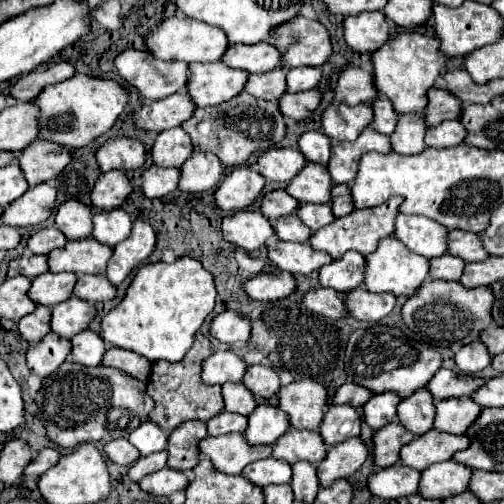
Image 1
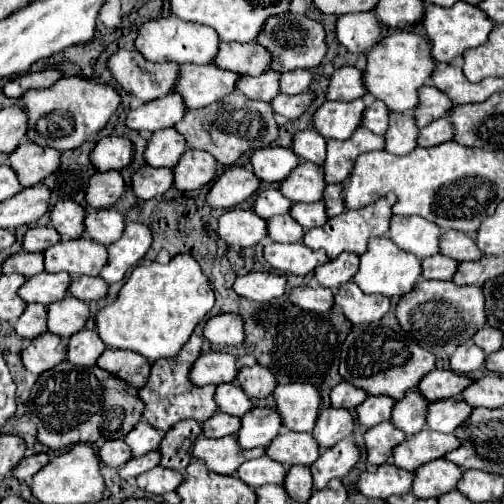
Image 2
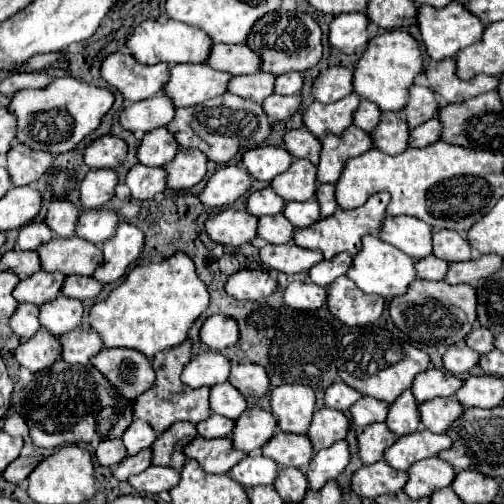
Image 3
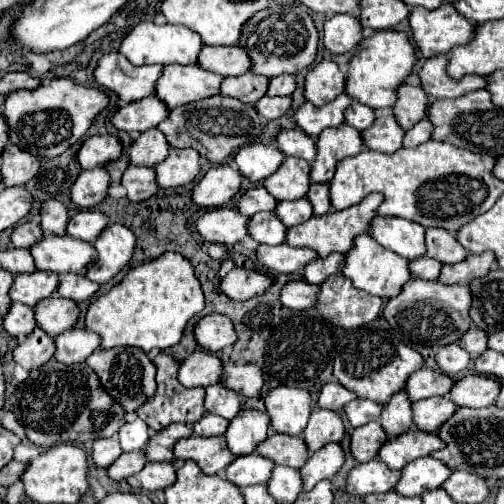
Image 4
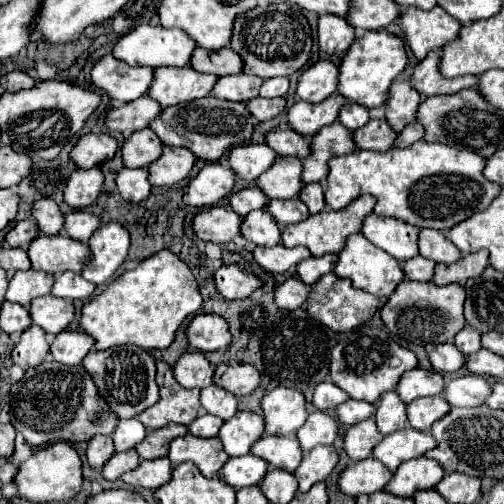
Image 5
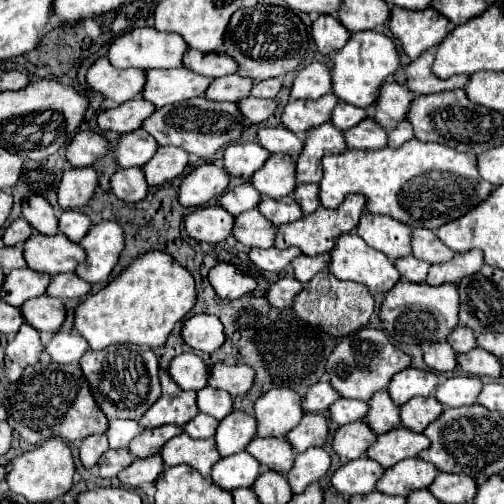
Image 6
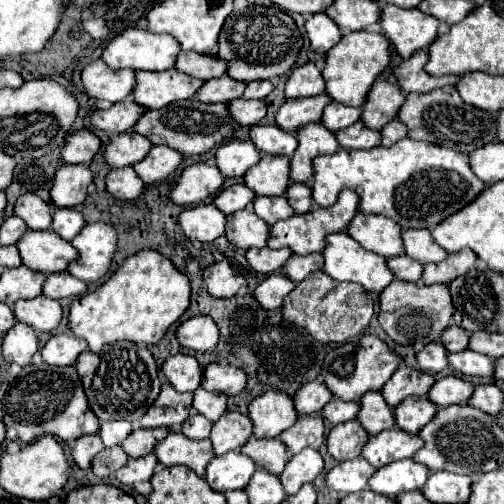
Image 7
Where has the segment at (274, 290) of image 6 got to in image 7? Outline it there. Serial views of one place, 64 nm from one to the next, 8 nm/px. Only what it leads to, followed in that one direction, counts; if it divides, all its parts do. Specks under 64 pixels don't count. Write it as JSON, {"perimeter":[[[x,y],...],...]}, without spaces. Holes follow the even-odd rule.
{"perimeter":[[[284,274],[270,276],[270,278],[266,278],[264,282],[258,284],[254,298],[260,302],[262,308],[276,310],[276,308],[282,308],[284,298],[292,292],[294,286],[296,284],[292,280],[288,280],[288,276],[284,276]]]}

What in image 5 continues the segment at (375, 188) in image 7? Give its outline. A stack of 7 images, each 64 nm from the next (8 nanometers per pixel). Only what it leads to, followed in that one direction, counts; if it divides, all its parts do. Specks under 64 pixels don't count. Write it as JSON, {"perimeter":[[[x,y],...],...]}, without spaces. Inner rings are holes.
{"perimeter":[[[424,140],[410,148],[392,148],[388,152],[356,150],[330,160],[326,204],[332,210],[340,210],[358,196],[372,194],[378,198],[374,208],[376,214],[392,216],[418,228],[456,226],[472,214],[488,208],[502,190],[500,184],[492,184],[482,176],[484,164],[486,158],[476,156],[476,152]]]}

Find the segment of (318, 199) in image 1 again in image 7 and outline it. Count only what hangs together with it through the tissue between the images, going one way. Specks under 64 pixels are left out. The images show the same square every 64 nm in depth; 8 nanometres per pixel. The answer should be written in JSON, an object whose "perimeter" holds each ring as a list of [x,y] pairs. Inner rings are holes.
{"perimeter":[[[264,154],[262,160],[248,170],[244,184],[258,196],[282,196],[290,186],[288,180],[288,156]]]}

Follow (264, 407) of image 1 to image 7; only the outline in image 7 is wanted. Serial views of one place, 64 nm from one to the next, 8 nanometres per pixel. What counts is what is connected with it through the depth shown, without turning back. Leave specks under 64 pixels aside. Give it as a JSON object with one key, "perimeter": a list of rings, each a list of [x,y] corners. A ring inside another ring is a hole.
{"perimeter":[[[226,412],[218,422],[212,426],[212,446],[214,454],[222,456],[232,450],[240,450],[248,438],[252,436],[252,422],[248,416],[240,412]]]}

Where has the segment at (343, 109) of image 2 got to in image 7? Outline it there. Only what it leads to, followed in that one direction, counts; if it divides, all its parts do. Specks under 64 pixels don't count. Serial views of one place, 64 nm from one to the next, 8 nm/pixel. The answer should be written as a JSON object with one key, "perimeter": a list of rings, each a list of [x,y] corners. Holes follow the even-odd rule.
{"perimeter":[[[318,94],[310,98],[292,98],[282,104],[282,108],[276,114],[276,122],[280,128],[288,132],[296,132],[300,126],[310,122],[320,122],[320,114],[326,104],[330,104],[328,94]]]}

